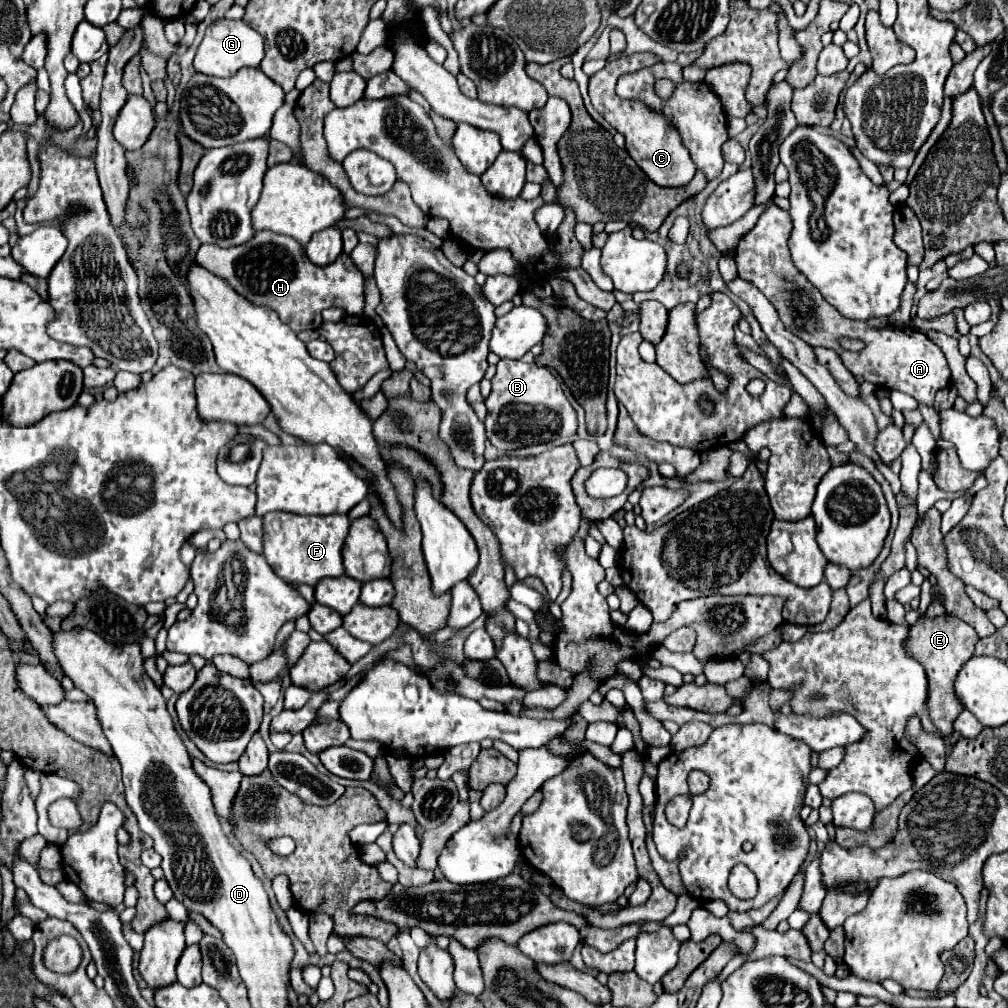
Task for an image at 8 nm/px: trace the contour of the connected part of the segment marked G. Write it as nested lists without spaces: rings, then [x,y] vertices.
[[[216,19],[212,25],[208,25],[206,35],[198,47],[198,53],[194,57],[194,69],[212,77],[232,77],[242,67],[258,67],[262,57],[264,41],[252,27],[248,27],[244,21]]]

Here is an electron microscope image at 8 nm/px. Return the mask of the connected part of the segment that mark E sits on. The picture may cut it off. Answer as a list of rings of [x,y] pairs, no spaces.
[[[922,615],[916,621],[916,625],[910,627],[908,651],[912,653],[912,657],[916,657],[924,665],[924,669],[928,673],[928,683],[930,683],[928,709],[932,713],[932,723],[946,735],[944,739],[948,739],[948,735],[954,731],[952,723],[964,709],[954,691],[954,681],[956,681],[956,675],[962,669],[962,665],[974,655],[976,641],[978,641],[976,631],[968,623],[964,623],[952,615],[940,615],[940,617],[932,617],[932,619]]]

